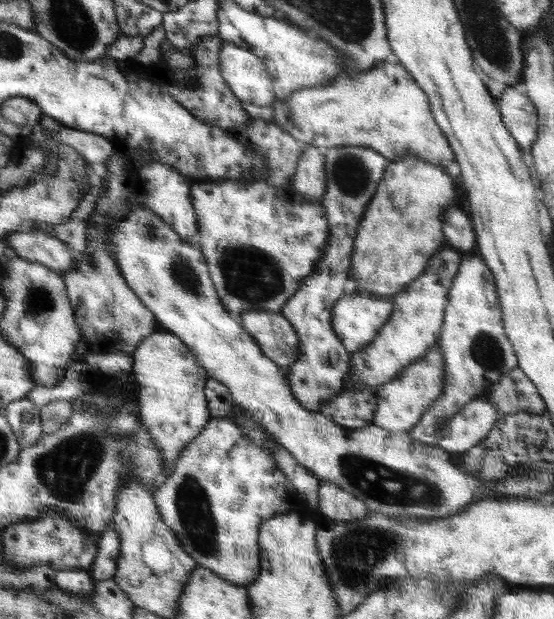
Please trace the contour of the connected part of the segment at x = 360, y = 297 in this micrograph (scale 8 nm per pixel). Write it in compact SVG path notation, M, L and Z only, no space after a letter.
M348 291L331 309L333 332L348 352L356 352L371 345L371 341L379 335L379 328L389 321L391 313L393 313L391 298L371 296L367 292Z

